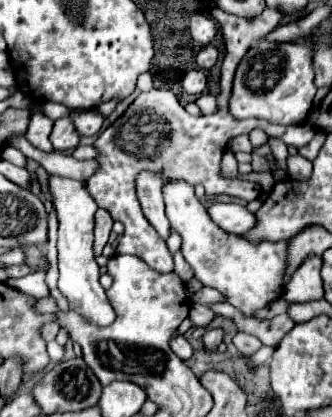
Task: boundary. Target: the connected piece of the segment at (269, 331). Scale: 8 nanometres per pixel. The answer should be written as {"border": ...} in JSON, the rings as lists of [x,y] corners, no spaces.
{"border":[[[214,304],[210,308],[214,310],[214,314],[232,318],[238,330],[258,336],[264,346],[276,346],[294,328],[294,320],[288,314],[278,314],[276,318],[270,320],[256,320],[256,318],[244,318],[242,312],[238,312],[232,304]]]}

